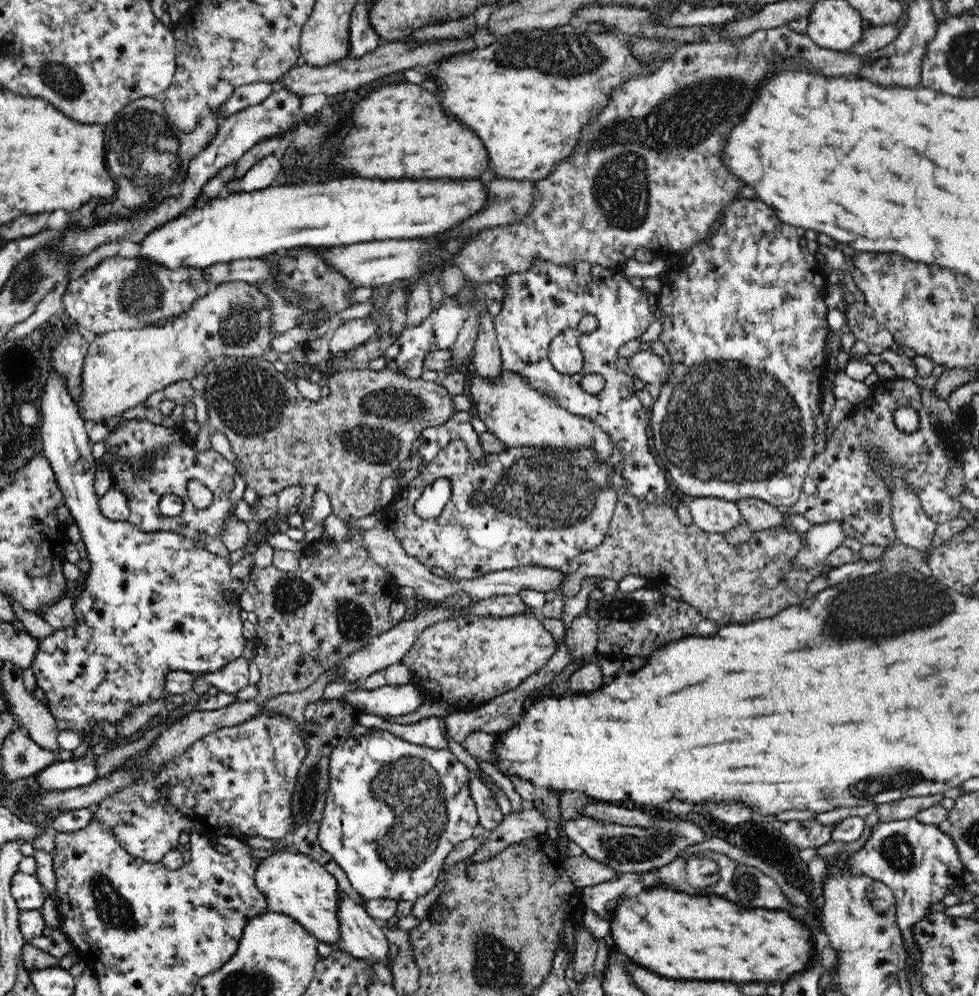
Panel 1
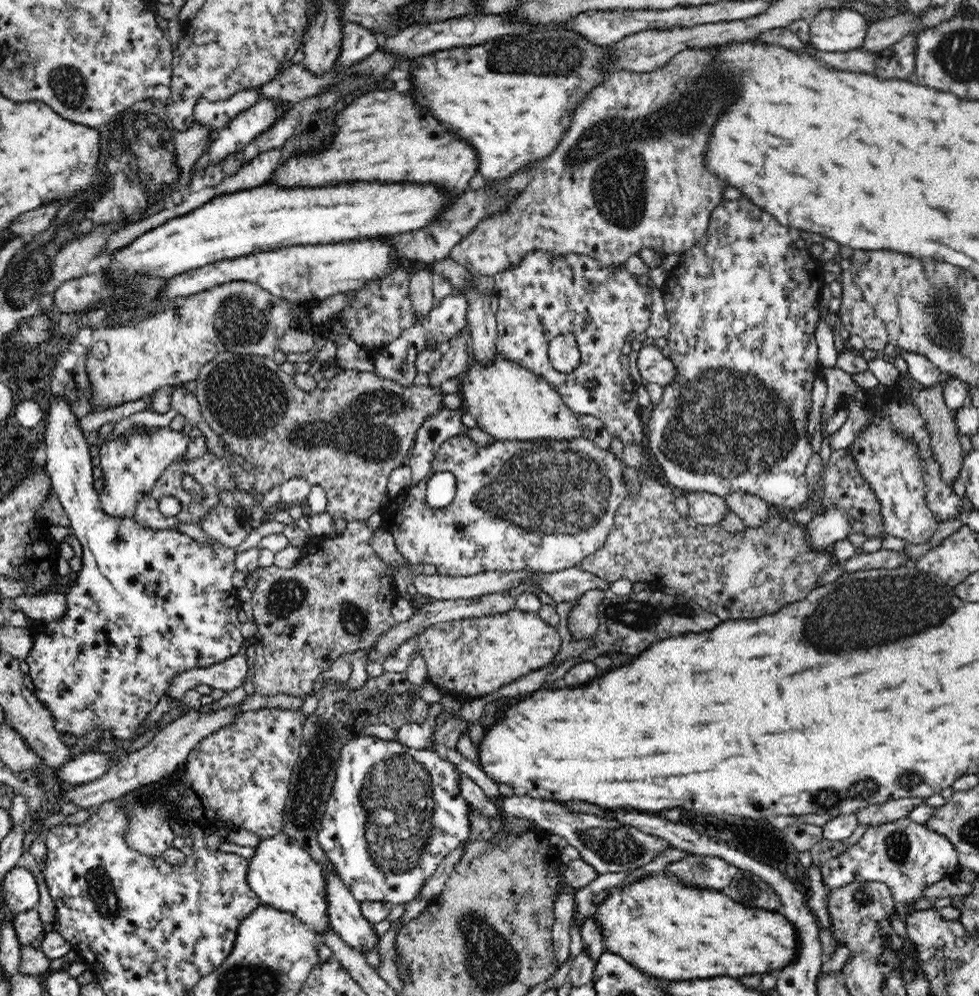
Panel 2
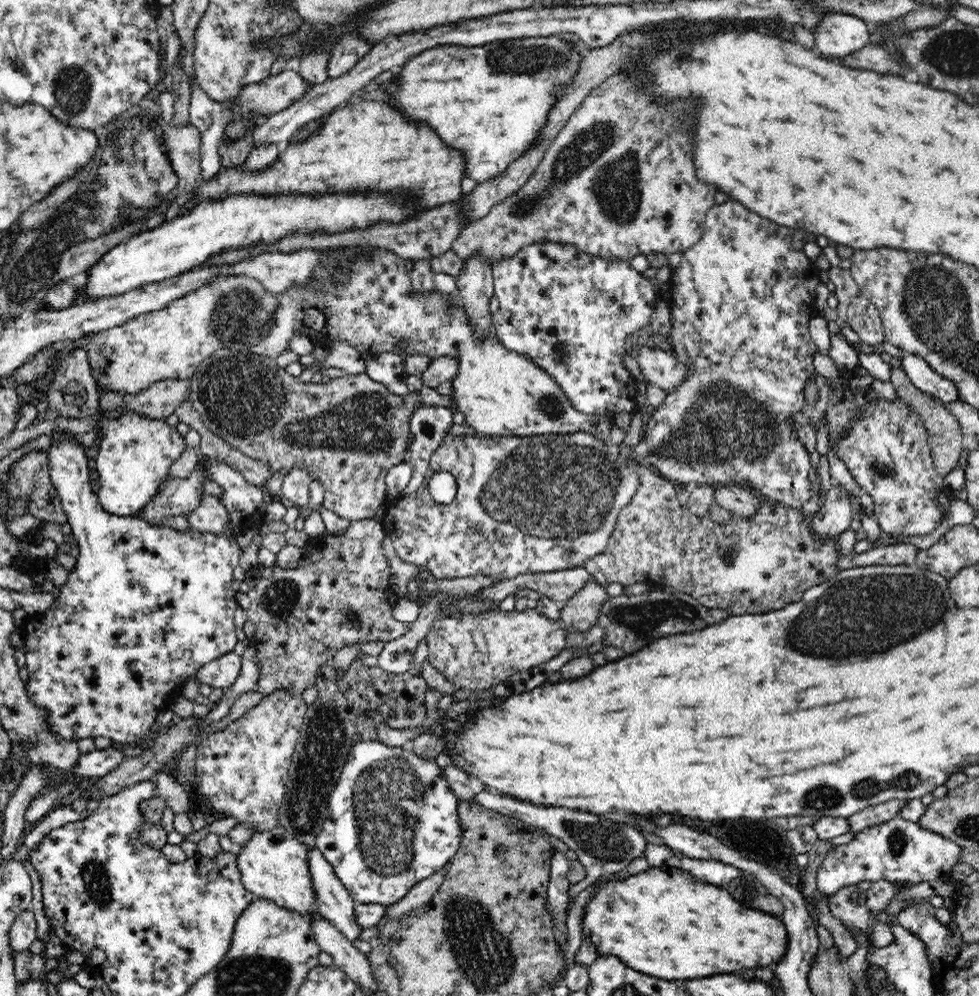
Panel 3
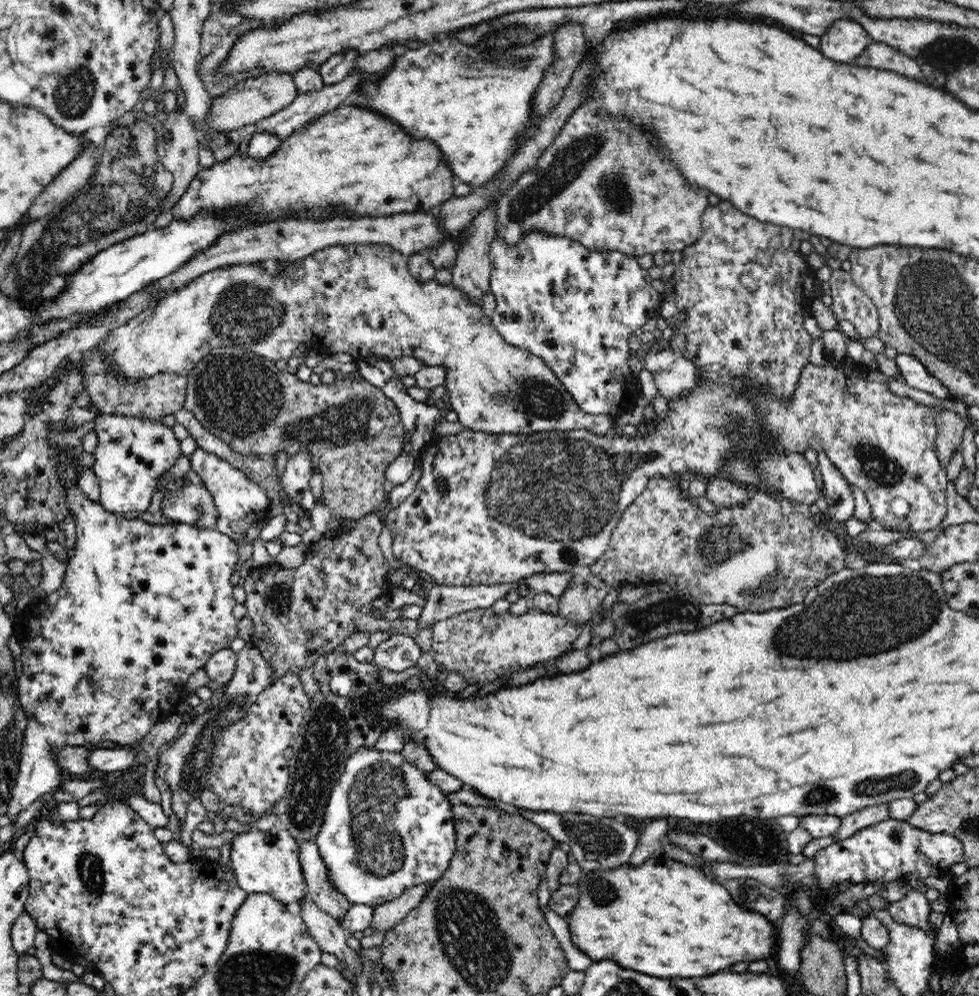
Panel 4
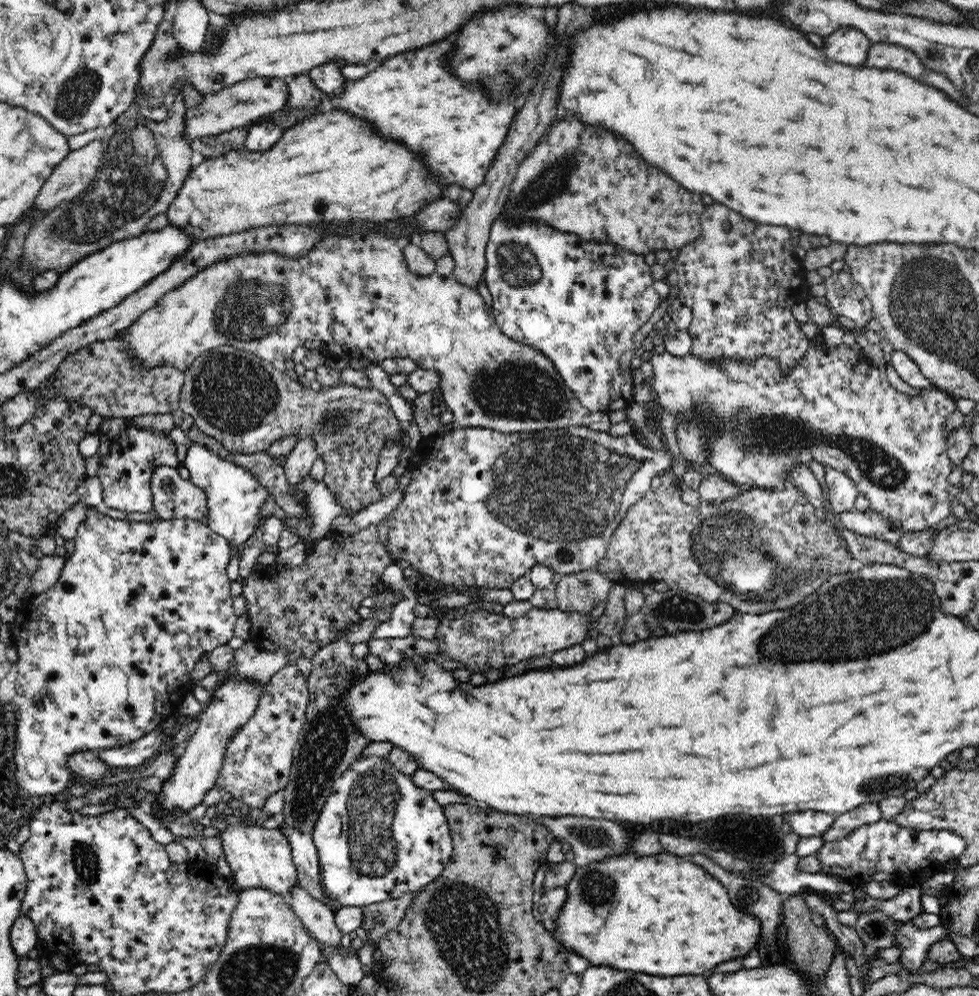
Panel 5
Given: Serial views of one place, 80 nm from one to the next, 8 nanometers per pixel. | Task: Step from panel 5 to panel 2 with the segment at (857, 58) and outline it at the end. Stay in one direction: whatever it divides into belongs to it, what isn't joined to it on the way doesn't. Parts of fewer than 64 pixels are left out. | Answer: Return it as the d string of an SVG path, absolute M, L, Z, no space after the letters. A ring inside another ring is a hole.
M843 5L822 8L809 25L810 43L822 52L860 49L869 28L867 19Z

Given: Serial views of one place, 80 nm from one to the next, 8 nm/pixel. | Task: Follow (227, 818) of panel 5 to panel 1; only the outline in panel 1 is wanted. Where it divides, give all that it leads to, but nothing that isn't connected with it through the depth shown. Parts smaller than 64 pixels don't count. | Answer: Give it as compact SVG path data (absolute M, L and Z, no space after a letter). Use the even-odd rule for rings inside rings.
M274 846L274 854L263 859L255 872L255 885L267 901L268 911L292 917L316 940L334 948L340 944L339 900L342 893L338 881L326 868L300 852Z

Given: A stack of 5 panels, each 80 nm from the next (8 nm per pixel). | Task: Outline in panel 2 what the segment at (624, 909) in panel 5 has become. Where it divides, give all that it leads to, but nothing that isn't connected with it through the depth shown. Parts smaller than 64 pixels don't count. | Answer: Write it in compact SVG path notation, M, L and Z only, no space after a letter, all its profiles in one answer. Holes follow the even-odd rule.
M666 870L641 878L639 881L630 881L625 885L621 884L618 887L612 887L604 897L603 903L596 906L596 912L593 916L600 928L602 928L602 938L607 950L624 956L624 960L628 960L630 964L634 964L642 972L658 976L658 978L664 978L664 980L692 980L692 978L716 978L716 976L732 976L732 978L736 978L736 976L744 976L748 972L750 974L766 974L770 970L782 968L784 964L792 962L796 958L796 954L800 954L800 952L796 952L796 950L800 950L796 929L792 927L792 923L784 917L783 913L767 911L763 908L745 908L727 893L714 889L701 889L698 886L684 885L678 877L674 876L674 873Z

